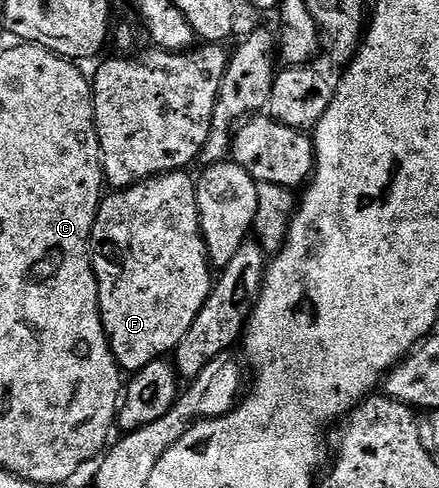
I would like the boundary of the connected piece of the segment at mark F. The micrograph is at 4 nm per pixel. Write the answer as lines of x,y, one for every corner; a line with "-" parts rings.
185,170
158,175
134,187
107,194
98,207
94,231
90,234
94,276
98,282
98,307
110,338
114,359
123,372
144,369
152,361
169,356
192,329
196,313
204,309
216,282
215,272
202,236
195,176

